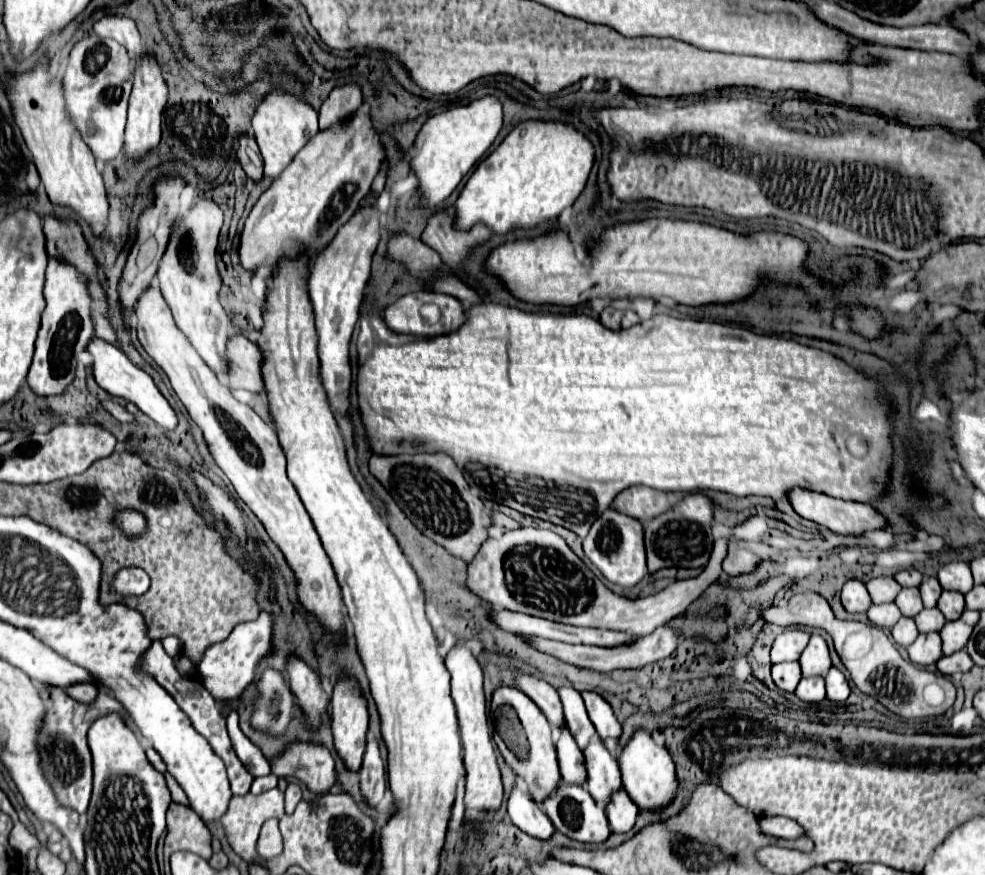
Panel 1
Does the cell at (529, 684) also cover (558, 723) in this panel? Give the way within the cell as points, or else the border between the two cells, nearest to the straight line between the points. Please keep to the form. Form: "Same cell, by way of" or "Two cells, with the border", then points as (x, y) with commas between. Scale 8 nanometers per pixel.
Same cell, by way of (545, 704)

